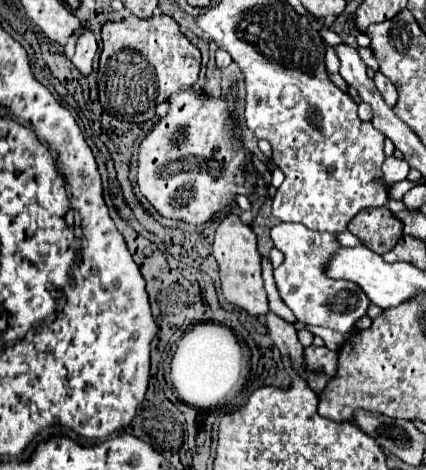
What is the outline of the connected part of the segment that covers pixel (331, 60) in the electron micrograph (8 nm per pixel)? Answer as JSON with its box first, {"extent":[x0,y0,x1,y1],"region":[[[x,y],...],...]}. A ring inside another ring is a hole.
{"extent":[326,45,340,73],"region":[[[326,45],[326,67],[328,67],[328,73],[338,73],[340,69],[340,59],[330,45]]]}

